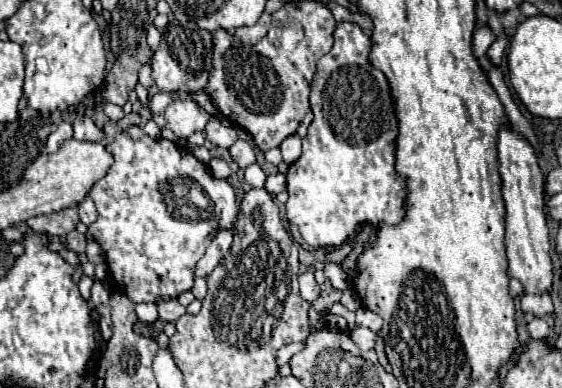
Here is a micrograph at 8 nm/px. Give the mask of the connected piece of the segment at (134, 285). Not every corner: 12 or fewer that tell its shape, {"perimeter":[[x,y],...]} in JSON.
{"perimeter":[[167,139],[107,145],[89,193],[115,283],[193,287],[235,191]]}

